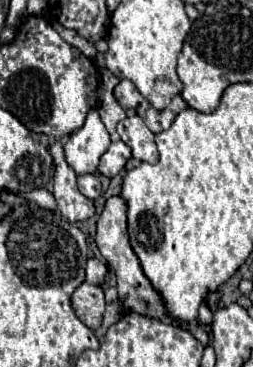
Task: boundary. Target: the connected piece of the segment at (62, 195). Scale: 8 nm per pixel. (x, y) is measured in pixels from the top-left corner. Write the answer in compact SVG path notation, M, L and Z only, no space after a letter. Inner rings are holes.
M54 141L50 145L50 155L54 159L54 197L58 203L60 213L70 221L86 221L90 215L94 215L94 203L88 201L76 187L76 173L68 167L64 159L64 149L60 141Z

